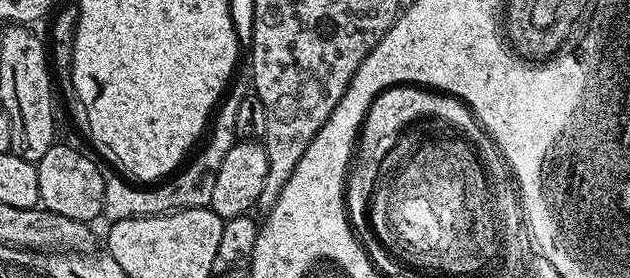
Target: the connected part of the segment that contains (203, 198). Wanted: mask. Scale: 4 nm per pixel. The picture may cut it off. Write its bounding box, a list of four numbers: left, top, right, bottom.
[102,84,249,222]

